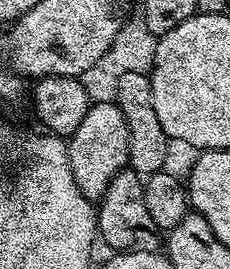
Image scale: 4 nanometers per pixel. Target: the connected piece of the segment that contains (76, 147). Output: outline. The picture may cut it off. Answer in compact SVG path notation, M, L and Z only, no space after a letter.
M117 102L91 103L76 133L68 136L66 148L68 161L72 165L72 177L76 177L80 193L84 193L84 197L91 201L102 200L112 177L127 170L130 161L128 121L124 121L124 113L118 108Z

